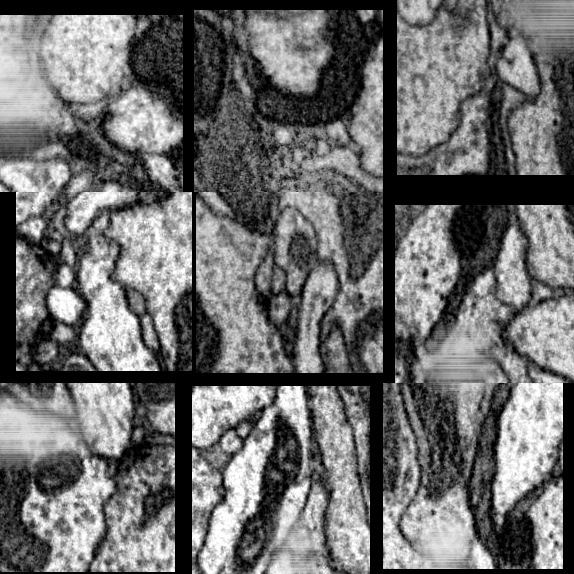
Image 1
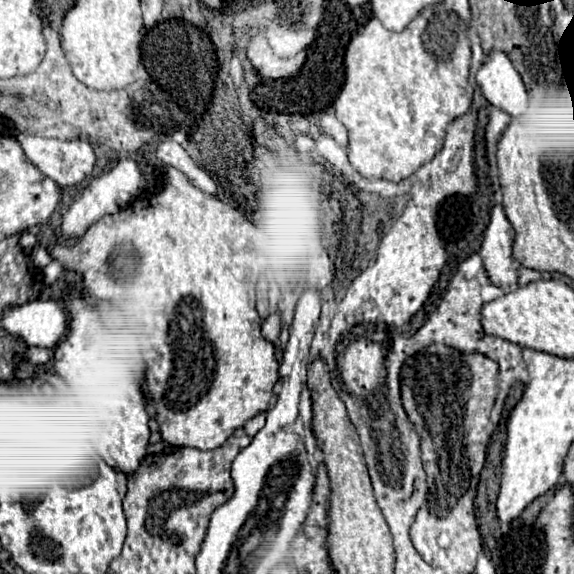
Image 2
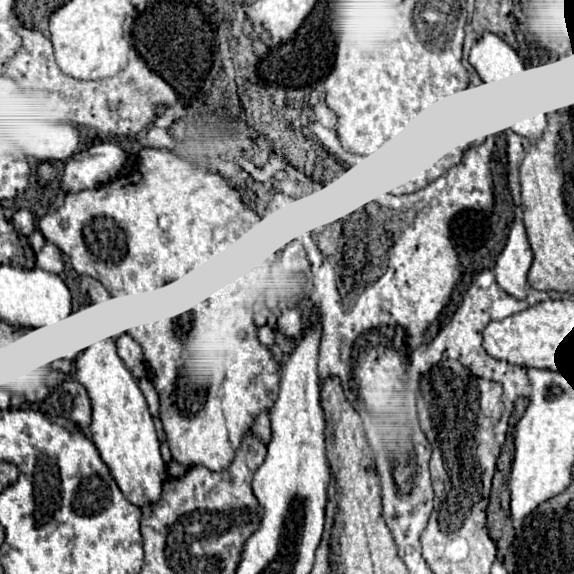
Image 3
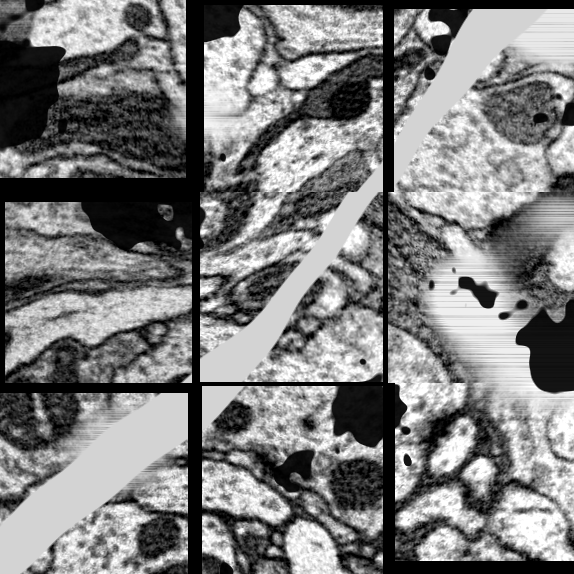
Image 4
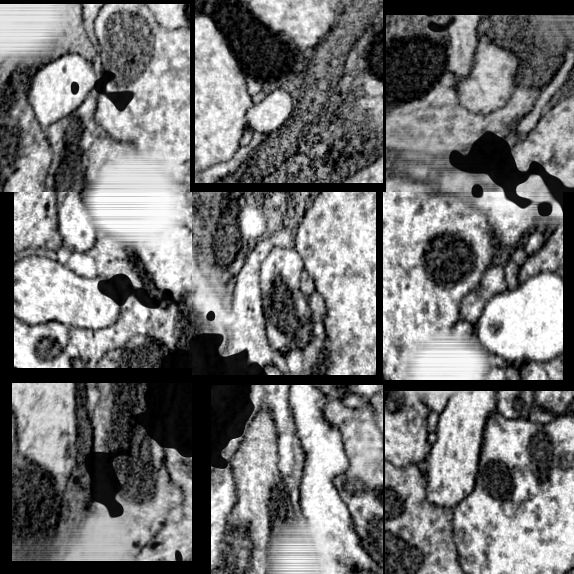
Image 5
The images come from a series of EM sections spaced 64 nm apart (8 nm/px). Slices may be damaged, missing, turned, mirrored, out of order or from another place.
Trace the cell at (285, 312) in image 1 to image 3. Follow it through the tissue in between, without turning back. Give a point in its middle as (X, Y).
(267, 334)

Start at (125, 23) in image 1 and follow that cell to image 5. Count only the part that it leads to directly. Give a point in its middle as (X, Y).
(488, 88)

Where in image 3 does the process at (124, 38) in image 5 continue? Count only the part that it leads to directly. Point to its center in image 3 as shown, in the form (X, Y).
(396, 66)

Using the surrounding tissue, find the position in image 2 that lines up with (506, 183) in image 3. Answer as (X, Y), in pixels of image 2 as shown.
(489, 161)

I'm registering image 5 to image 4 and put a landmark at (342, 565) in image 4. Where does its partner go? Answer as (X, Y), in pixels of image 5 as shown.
(527, 289)

